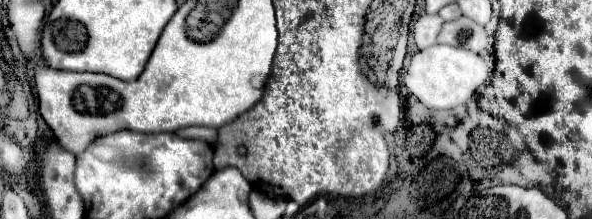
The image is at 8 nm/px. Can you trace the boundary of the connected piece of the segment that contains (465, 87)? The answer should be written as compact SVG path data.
M433 45L411 57L409 69L403 75L403 85L429 109L455 109L471 99L477 87L485 85L491 75L491 65L473 51L451 45Z

